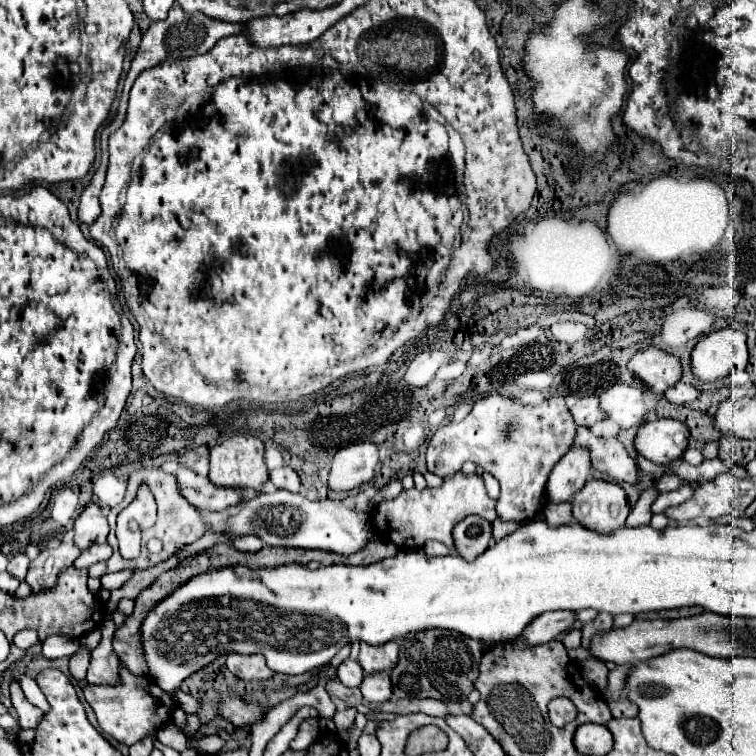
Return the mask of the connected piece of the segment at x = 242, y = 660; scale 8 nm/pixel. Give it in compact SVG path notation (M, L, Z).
M228 653L226 661L228 669L244 679L244 681L262 681L274 677L274 671L268 669L266 659L262 655L240 655L240 653Z

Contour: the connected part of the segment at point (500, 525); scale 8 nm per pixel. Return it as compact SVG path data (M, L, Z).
M496 519L496 521L492 523L492 533L494 533L494 539L496 539L496 541L500 541L502 537L506 537L506 535L514 533L514 529L518 529L518 527L520 527L520 525L518 525L518 523L514 523L514 521L504 523L504 521Z

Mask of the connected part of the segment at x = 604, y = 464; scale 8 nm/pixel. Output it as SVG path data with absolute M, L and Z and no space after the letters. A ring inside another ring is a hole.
M578 427L572 447L588 449L594 469L602 475L610 475L616 481L628 481L632 485L638 483L638 467L616 437L596 437L590 429Z

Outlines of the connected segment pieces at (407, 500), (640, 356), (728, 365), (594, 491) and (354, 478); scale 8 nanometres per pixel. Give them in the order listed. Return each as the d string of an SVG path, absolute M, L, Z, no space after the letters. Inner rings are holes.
M472 473L472 475L450 475L444 479L444 485L438 489L404 489L396 499L384 499L378 503L376 511L382 513L390 527L390 539L400 549L420 549L426 541L440 541L450 547L454 553L454 541L452 541L452 529L458 525L464 517L479 515L492 523L498 516L496 513L496 501L492 501L486 495L484 481Z
M646 347L644 351L638 351L628 361L628 371L638 379L642 379L656 393L664 393L682 377L678 357L664 353L656 347Z
M724 327L702 337L690 355L690 369L700 381L716 381L734 369L746 369L746 335L734 327Z
M592 479L586 487L574 497L574 519L586 529L598 533L614 533L624 527L624 521L630 513L626 493L620 485Z
M356 443L340 449L332 459L328 489L350 491L372 481L378 465L378 447L374 443Z

